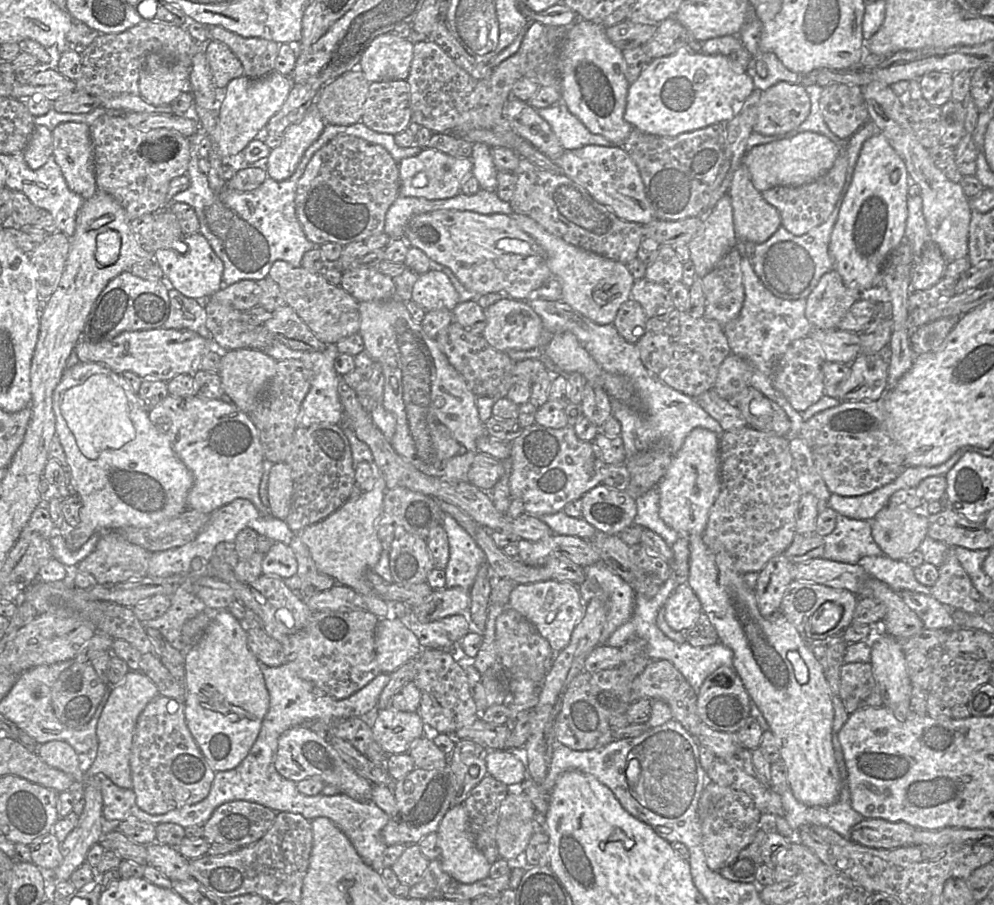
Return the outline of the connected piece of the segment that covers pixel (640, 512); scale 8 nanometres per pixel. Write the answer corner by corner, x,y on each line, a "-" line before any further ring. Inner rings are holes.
654,487
638,497
636,500
637,515
634,524
650,529
655,532
671,547
679,534
665,524
659,516
659,490

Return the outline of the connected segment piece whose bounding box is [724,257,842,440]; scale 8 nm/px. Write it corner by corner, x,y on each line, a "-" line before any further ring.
743,257
741,260
745,298
738,317
724,326
732,354
747,360
753,369
750,386
760,391
767,398
778,404
787,414
791,428
787,439
800,436
803,421
814,415
838,406
842,401
823,395
822,398
804,412
797,412
787,399
773,386
774,367
788,346
795,340
805,338
814,329
806,318
806,300
786,300
772,294
756,275
751,262

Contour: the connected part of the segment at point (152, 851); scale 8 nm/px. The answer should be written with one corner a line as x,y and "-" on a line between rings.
157,842
146,845
147,863
159,870
171,881
184,881
191,878
189,860
176,848

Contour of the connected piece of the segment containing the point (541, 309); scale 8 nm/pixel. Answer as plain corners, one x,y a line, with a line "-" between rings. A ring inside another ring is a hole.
531,298
526,300
530,307
539,315
543,324
543,331
539,339
538,347
531,350
509,350
507,354
512,360
522,361
525,359
539,359
546,367
547,371
555,374
563,374
558,367
545,356
544,348
550,342
554,334
570,332
574,334
581,345
587,350
587,352
593,357
597,364
606,372
612,374
618,374
626,377
637,395
637,404
625,404
619,401
612,400
612,416
614,416
621,425
620,437
623,440
626,458
632,457
635,454
647,450
650,446
653,446
658,441
666,441
670,447
673,455
676,454
682,447
686,437
695,428
705,428
714,432
719,439
724,434
724,430
721,425
712,418
698,403
697,401
681,392
678,392
664,382
661,382
654,373
651,373
644,366
639,349
636,344
627,342
616,330
614,324
599,325
590,319
584,317
579,312
574,310
567,303
561,301
547,301
540,298

